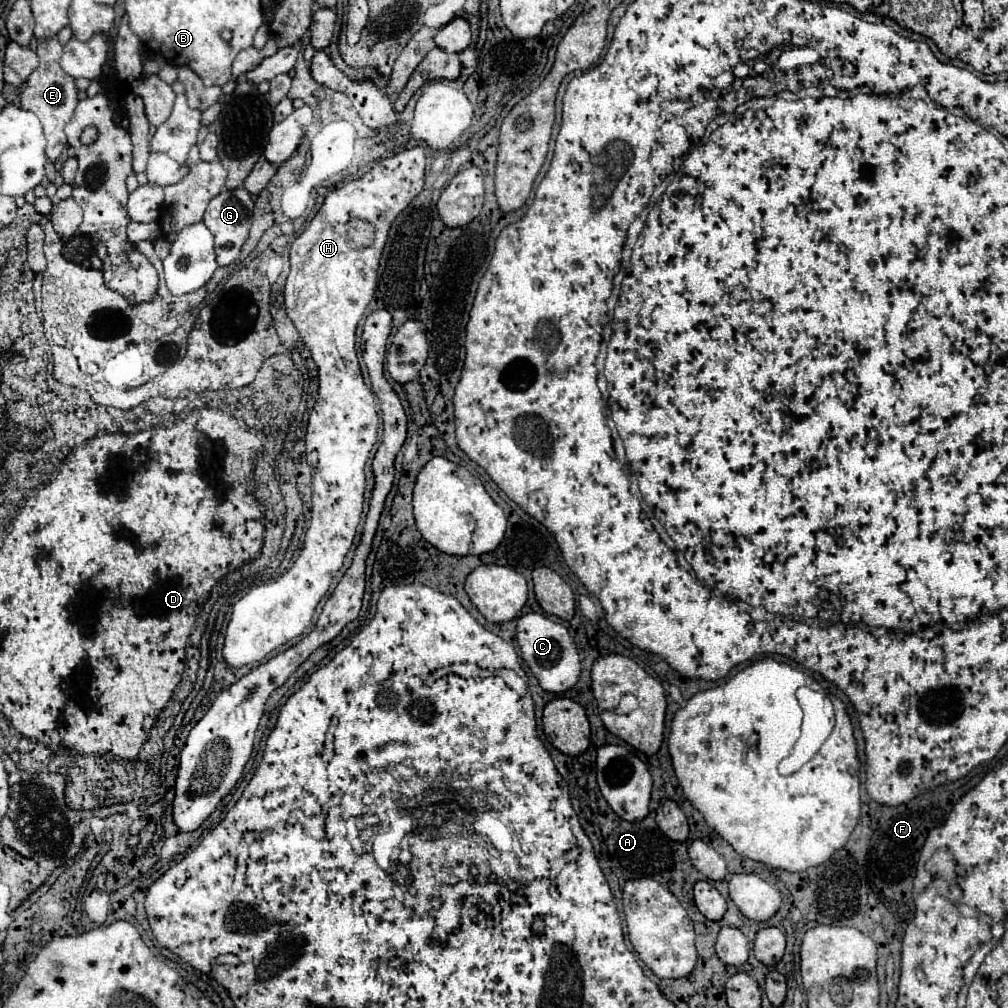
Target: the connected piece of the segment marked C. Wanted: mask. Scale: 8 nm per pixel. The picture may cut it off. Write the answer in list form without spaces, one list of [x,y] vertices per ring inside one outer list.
[[[528,612],[528,614],[518,618],[516,640],[520,644],[524,662],[528,664],[528,668],[532,670],[532,674],[538,678],[540,686],[546,692],[556,692],[558,694],[558,692],[570,690],[578,682],[581,673],[580,656],[572,636],[566,630],[566,626],[562,626],[560,622],[550,620],[544,614]]]

